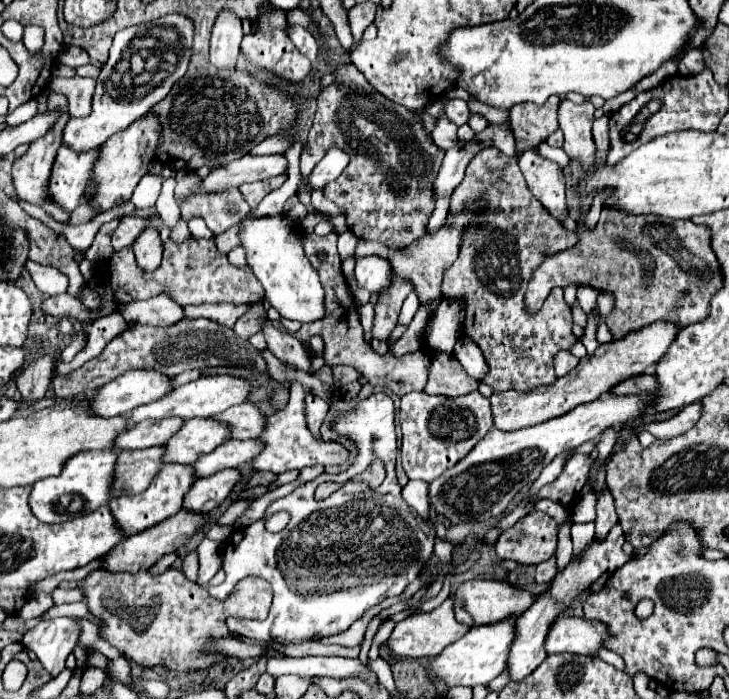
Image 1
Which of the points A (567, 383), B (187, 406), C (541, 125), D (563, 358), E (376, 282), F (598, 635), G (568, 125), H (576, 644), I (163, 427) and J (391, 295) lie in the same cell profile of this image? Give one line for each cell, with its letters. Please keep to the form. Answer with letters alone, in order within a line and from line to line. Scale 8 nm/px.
A
B
C
D
E
F H
G
I
J

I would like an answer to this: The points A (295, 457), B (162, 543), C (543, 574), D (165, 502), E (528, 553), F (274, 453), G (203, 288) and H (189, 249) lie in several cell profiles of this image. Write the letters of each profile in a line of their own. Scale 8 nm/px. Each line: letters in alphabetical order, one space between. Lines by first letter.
A F
B
C
D
E
G H

